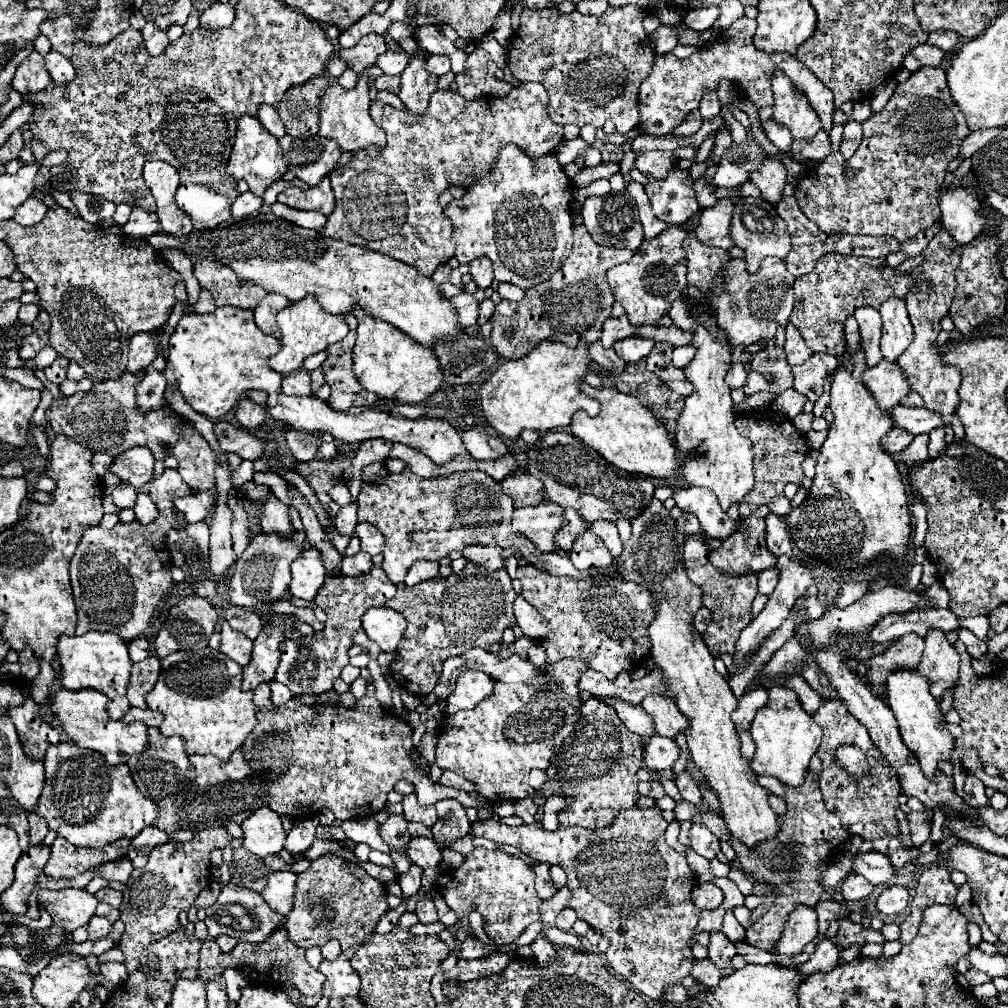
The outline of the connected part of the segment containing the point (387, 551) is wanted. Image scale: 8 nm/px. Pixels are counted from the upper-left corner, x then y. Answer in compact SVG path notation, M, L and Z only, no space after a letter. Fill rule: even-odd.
M406 466L400 474L388 472L382 482L364 482L358 504L358 522L374 524L386 538L382 568L394 584L404 582L412 562L422 558L440 560L448 552L462 550L468 544L514 548L516 554L524 554L522 558L528 564L552 576L568 576L576 580L588 576L618 576L618 560L612 560L610 568L576 570L568 556L562 558L556 552L540 554L534 544L530 544L530 540L514 536L510 526L514 510L512 498L502 492L500 482L478 470L454 472L446 478L420 478Z

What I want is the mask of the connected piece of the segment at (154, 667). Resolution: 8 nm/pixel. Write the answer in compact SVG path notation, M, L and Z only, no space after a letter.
M150 656L138 664L132 664L132 674L128 682L128 702L136 708L146 708L144 696L154 688L160 674L160 658Z

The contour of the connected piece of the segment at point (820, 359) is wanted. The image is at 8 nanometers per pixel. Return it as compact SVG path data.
M814 353L802 366L792 368L794 376L794 390L804 394L809 401L816 402L822 395L824 379L830 372L837 367L838 358L835 356Z

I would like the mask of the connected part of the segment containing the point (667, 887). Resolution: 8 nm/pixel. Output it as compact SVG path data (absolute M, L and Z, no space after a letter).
M634 806L630 810L622 810L622 814L618 814L618 822L614 822L614 826L608 826L606 830L560 826L556 832L548 832L540 824L506 826L496 820L476 820L472 822L470 834L494 840L498 844L516 846L538 862L560 866L568 874L568 888L572 892L566 908L572 908L578 914L578 920L584 920L590 928L610 938L606 960L612 970L626 982L630 982L632 988L640 994L658 1000L662 998L666 986L680 984L682 978L690 974L694 956L688 948L688 940L700 916L700 908L690 898L690 892L696 884L694 872L690 870L686 858L666 844L666 826L668 822L656 806L648 810L640 810Z

